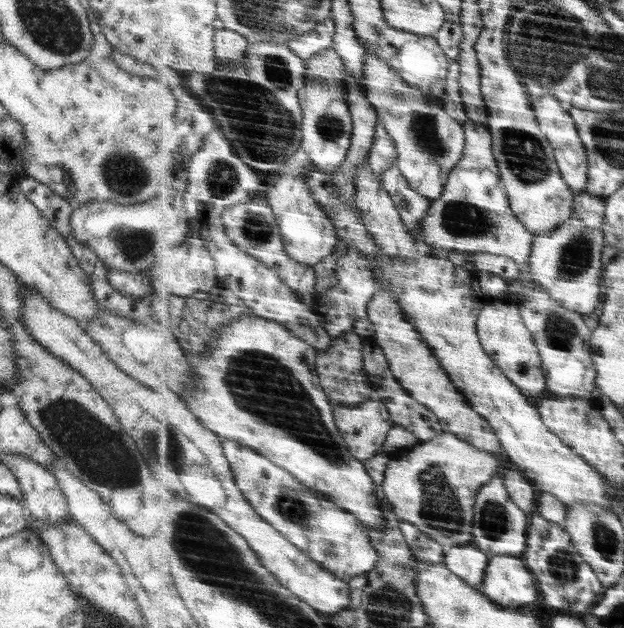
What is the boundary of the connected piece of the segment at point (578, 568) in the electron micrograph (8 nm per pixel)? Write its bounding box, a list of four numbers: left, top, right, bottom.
[526,514,606,612]

